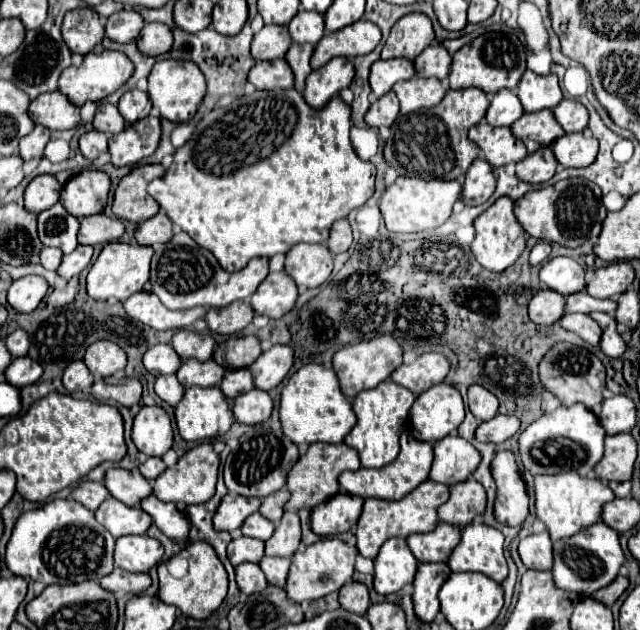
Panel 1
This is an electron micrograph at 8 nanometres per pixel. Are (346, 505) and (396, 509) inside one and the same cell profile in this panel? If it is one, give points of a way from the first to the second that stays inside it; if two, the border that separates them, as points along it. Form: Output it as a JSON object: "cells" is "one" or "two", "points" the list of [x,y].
{"cells":"two","points":[[354,531],[355,527],[357,527],[358,520],[362,515],[365,499]]}

